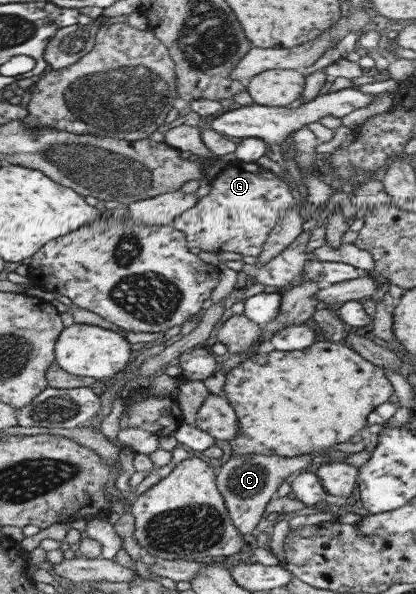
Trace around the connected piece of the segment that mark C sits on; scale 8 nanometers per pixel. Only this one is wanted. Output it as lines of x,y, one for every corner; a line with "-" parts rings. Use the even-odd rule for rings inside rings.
232,455
221,464
216,475
217,489
225,500
232,524
246,535
252,532
262,516
267,504
273,499
278,487
294,472
304,470
306,455
280,457
276,455

